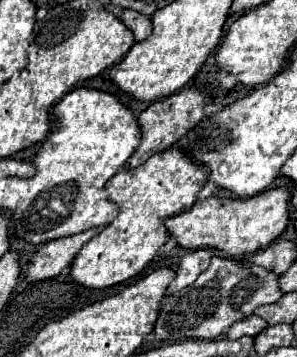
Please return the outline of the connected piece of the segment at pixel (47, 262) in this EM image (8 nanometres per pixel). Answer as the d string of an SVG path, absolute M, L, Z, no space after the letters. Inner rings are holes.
M88 229L78 235L54 239L44 247L40 247L34 259L28 263L28 271L26 271L28 281L42 281L42 279L56 277L64 267L68 267L74 261L82 245L90 241L94 235L98 235L98 231L100 229Z

